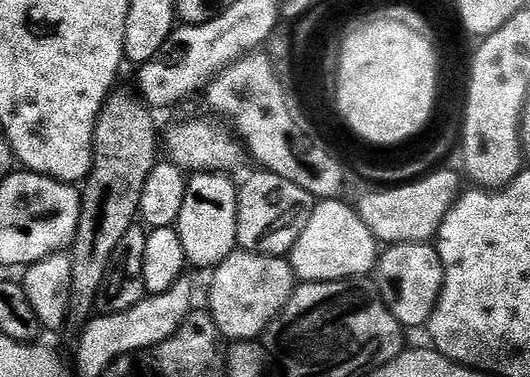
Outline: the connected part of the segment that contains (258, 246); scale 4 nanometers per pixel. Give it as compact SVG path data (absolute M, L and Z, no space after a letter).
M255 171L244 185L238 186L237 245L244 253L260 253L270 257L287 257L297 243L313 208L313 198L297 183L281 179L281 175Z

